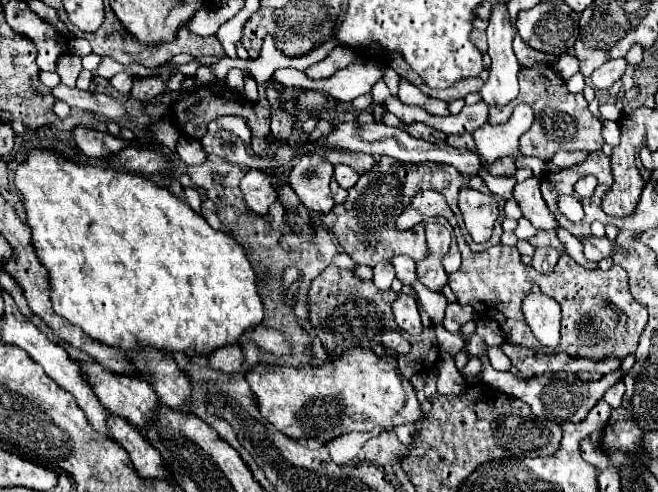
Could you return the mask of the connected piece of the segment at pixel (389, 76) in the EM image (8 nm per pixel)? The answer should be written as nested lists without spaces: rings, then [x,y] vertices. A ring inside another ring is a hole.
[[[387,67],[382,78],[388,86],[391,94],[397,96],[400,80],[399,75],[392,68]]]

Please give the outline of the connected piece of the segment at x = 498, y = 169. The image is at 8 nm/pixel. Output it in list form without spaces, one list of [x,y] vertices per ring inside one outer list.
[[[503,157],[501,161],[497,161],[497,163],[493,163],[491,167],[489,167],[489,173],[491,175],[505,175],[505,177],[509,177],[509,175],[513,175],[515,173],[515,159],[513,157]]]

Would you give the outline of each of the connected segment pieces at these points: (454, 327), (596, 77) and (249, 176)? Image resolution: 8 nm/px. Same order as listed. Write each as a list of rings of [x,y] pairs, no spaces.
[[[451,303],[451,307],[447,307],[445,319],[443,319],[443,327],[445,327],[447,331],[451,331],[451,333],[459,333],[459,329],[461,329],[467,321],[471,321],[471,319],[475,319],[475,317],[477,317],[475,311],[471,311],[469,307],[463,307],[463,305],[459,305],[459,303]]]
[[[609,59],[607,63],[603,63],[603,67],[593,71],[591,85],[595,89],[609,89],[617,79],[621,79],[621,75],[625,73],[625,67],[627,67],[625,59]]]
[[[249,169],[245,173],[245,177],[241,179],[241,191],[247,201],[247,207],[259,215],[265,215],[269,205],[277,199],[271,175],[257,169]]]

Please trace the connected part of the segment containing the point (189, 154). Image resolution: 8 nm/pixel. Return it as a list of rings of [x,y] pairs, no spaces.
[[[179,135],[177,155],[187,165],[199,165],[199,163],[203,163],[207,159],[207,153],[201,149],[201,143],[197,139],[185,137],[185,135]]]

